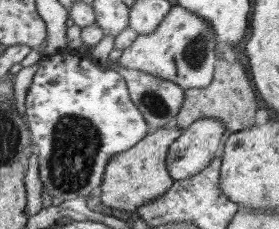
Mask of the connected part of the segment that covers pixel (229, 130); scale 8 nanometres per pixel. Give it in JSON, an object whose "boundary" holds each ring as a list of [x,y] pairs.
{"boundary":[[[222,56],[218,57],[211,82],[205,88],[188,88],[183,92],[182,104],[174,118],[173,124],[180,131],[188,128],[196,119],[214,118],[223,123],[225,136],[250,127],[254,123],[256,110],[256,95],[250,87],[250,79],[246,75],[244,65],[237,58],[228,63]]]}

